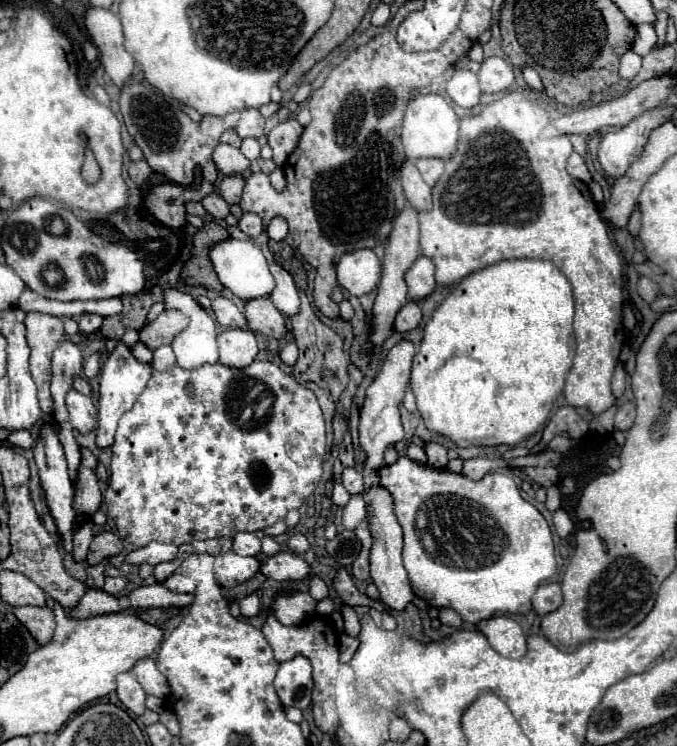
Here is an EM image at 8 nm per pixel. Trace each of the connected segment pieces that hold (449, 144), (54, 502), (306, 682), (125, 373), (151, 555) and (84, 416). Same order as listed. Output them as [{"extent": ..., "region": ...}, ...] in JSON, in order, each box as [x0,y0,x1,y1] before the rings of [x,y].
[{"extent":[403,94,459,160],"region":[[[419,94],[413,96],[407,104],[405,116],[403,116],[403,146],[405,154],[411,160],[417,158],[451,158],[457,152],[457,138],[459,138],[459,118],[451,104],[439,96],[439,94]]]},{"extent":[35,422,75,553],"region":[[[47,422],[43,428],[41,428],[41,438],[35,446],[35,464],[39,468],[39,480],[41,480],[41,486],[43,486],[43,492],[45,492],[45,500],[47,500],[47,506],[49,506],[49,512],[57,524],[57,530],[63,538],[63,548],[65,552],[72,553],[73,551],[73,526],[75,526],[75,510],[73,510],[73,496],[75,496],[75,490],[73,490],[73,484],[71,484],[71,478],[67,474],[67,460],[63,458],[63,446],[59,442],[59,436],[57,432],[53,430],[53,422]]]},{"extent":[275,654,313,710],"region":[[[299,654],[287,662],[281,662],[275,676],[275,690],[283,706],[295,706],[299,710],[305,710],[311,704],[313,690],[309,658]]]},{"extent":[97,342,153,448],"region":[[[119,342],[117,348],[109,354],[109,358],[105,360],[103,368],[101,368],[101,388],[99,388],[99,434],[97,434],[97,446],[99,448],[107,448],[113,444],[113,436],[117,430],[117,422],[119,418],[135,404],[137,396],[145,390],[149,378],[153,374],[151,366],[139,364],[131,350]]]},{"extent":[125,542,177,566],"region":[[[149,542],[143,548],[131,550],[125,556],[127,564],[133,566],[141,566],[141,564],[159,564],[159,562],[167,562],[173,560],[177,556],[177,546],[175,544],[161,544],[161,542]]]},{"extent":[67,390,97,434],"region":[[[71,390],[67,394],[67,410],[69,410],[71,426],[77,432],[87,434],[87,432],[91,432],[95,428],[95,424],[97,424],[97,408],[93,406],[89,396],[79,394],[77,390]]]}]

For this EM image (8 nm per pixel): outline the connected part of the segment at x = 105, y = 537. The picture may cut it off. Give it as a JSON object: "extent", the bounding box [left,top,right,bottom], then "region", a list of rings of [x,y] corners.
{"extent":[87,532,123,564],"region":[[[99,532],[93,542],[91,542],[91,548],[89,548],[89,554],[87,554],[87,562],[89,564],[99,564],[103,558],[109,558],[109,556],[115,556],[123,550],[123,542],[119,536],[115,536],[113,532]]]}

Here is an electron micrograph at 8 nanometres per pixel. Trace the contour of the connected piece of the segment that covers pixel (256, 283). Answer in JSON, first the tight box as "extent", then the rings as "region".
{"extent":[211,238,275,302],"region":[[[229,238],[227,242],[219,242],[219,246],[211,248],[211,262],[215,266],[215,272],[221,280],[221,284],[245,302],[261,298],[261,296],[269,296],[275,288],[275,280],[269,272],[269,266],[267,266],[267,260],[265,260],[261,248],[249,240],[243,242],[243,240]]]}

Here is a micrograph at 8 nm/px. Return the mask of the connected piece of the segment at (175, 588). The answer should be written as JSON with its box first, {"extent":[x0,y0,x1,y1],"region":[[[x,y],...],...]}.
{"extent":[163,574,195,594],"region":[[[171,574],[163,586],[171,592],[185,592],[185,594],[193,594],[195,592],[195,582],[191,578],[185,578],[181,574]]]}

